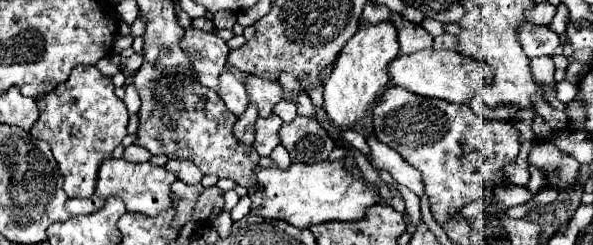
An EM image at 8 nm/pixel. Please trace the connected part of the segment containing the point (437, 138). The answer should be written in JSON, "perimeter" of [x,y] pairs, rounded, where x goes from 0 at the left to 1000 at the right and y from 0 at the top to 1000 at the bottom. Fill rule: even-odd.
{"perimeter":[[[673,351],[653,359],[629,433],[629,531],[642,580],[669,612],[686,669],[693,669],[713,710],[713,751],[727,824],[727,865],[740,914],[747,914],[757,882],[771,873],[771,857],[788,824],[811,816],[825,759],[855,759],[855,718],[848,710],[848,686],[855,669],[865,669],[879,612],[879,547],[865,510],[863,486],[858,498],[815,482],[801,465],[798,441],[788,424],[761,424],[750,408],[713,400]]]}

